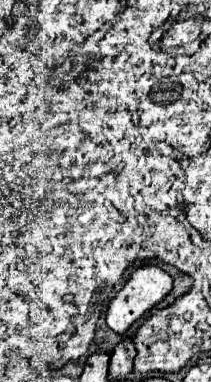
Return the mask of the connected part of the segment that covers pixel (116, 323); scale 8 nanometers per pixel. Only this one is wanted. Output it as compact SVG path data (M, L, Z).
M138 266L120 292L110 300L106 310L106 324L124 334L140 316L154 308L172 288L172 278L160 266Z

